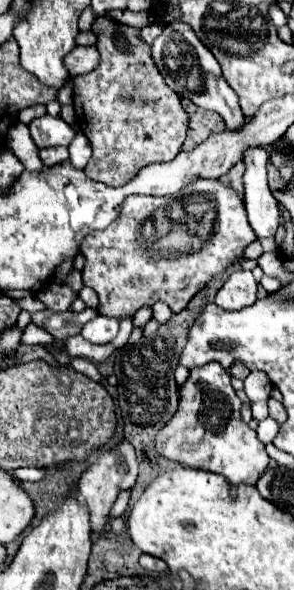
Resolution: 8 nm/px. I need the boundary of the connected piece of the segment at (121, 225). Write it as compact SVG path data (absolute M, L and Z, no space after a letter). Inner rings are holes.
M196 179L194 183L186 185L178 195L170 197L128 195L116 221L112 221L102 231L88 233L82 239L80 255L86 261L82 269L82 281L84 285L94 287L94 291L98 293L98 313L106 317L134 315L140 307L154 305L156 301L164 301L174 313L180 313L190 303L190 299L206 287L212 277L220 275L226 267L238 261L244 249L256 239L258 237L252 233L246 217L244 199L220 179ZM166 215L196 215L194 227L180 221L170 221Z

